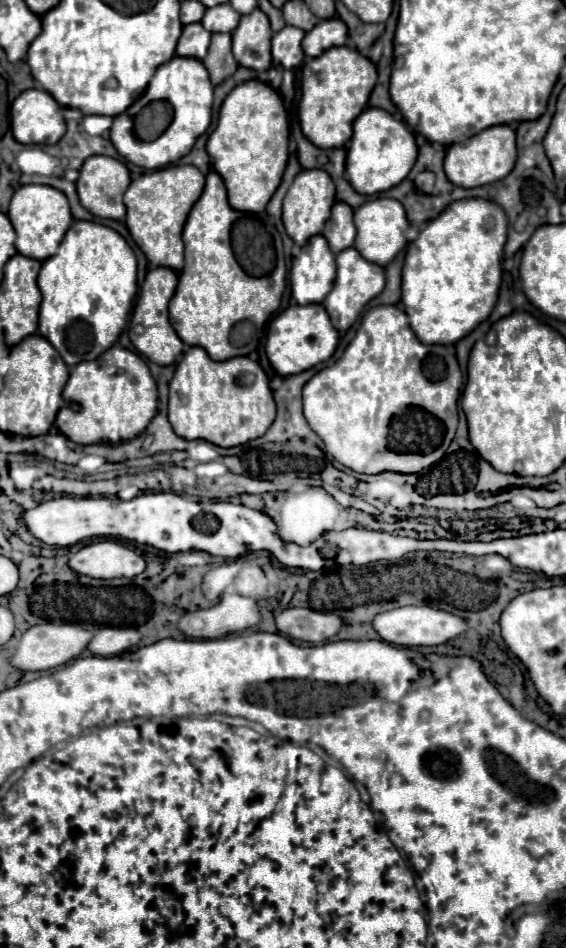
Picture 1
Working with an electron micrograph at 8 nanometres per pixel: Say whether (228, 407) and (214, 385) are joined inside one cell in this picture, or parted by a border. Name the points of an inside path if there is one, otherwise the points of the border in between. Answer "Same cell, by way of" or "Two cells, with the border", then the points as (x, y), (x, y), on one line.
Same cell, by way of (220, 400)

